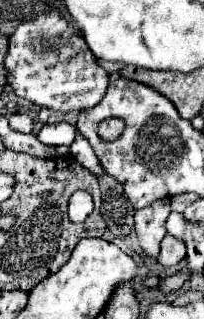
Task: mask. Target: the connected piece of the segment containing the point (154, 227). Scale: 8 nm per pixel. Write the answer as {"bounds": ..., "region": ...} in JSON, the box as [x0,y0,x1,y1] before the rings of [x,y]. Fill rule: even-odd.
{"bounds":[134,199,170,259],"region":[[[168,199],[156,201],[150,207],[138,209],[134,213],[134,221],[136,221],[134,229],[136,229],[136,235],[140,239],[140,247],[148,257],[156,259],[160,253],[160,241],[166,235],[164,223],[168,219],[168,213],[170,213]]]}

